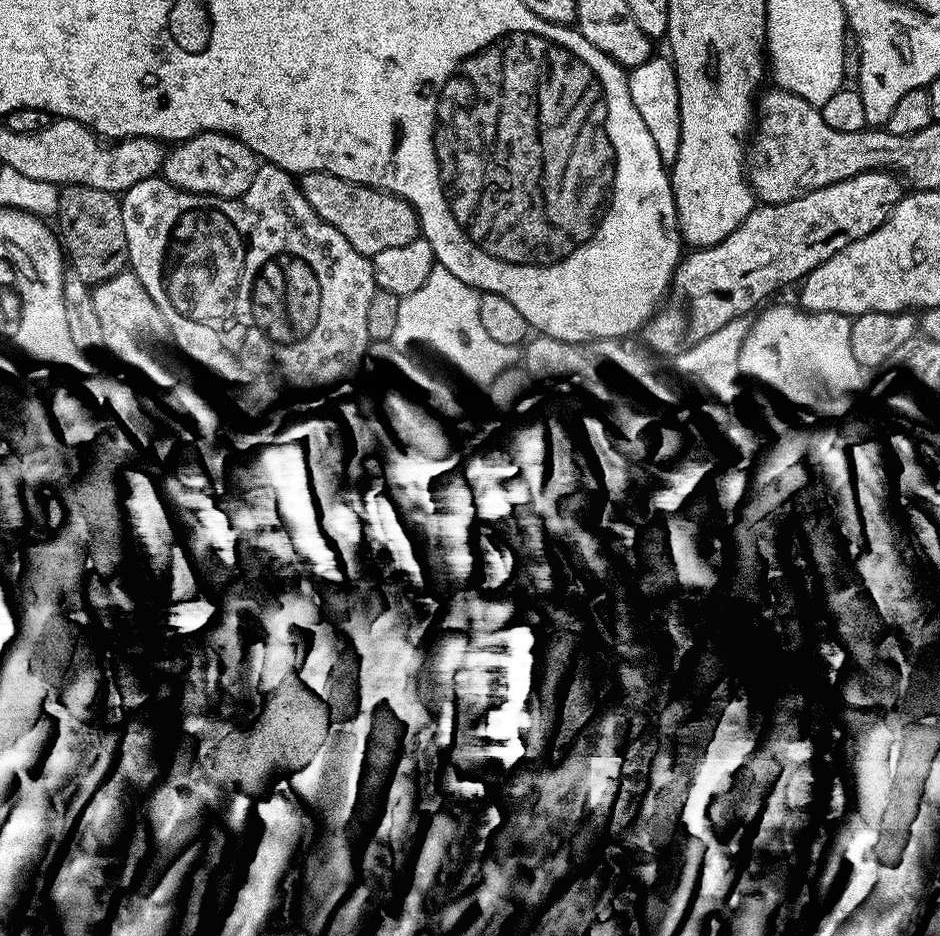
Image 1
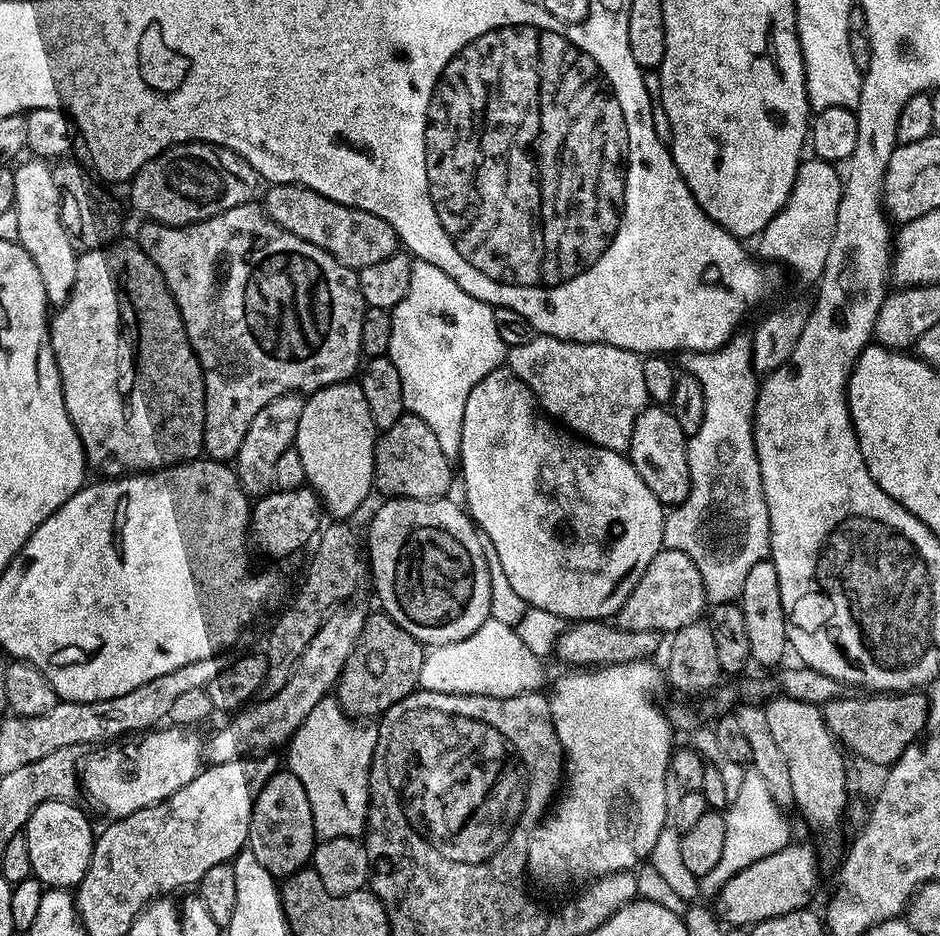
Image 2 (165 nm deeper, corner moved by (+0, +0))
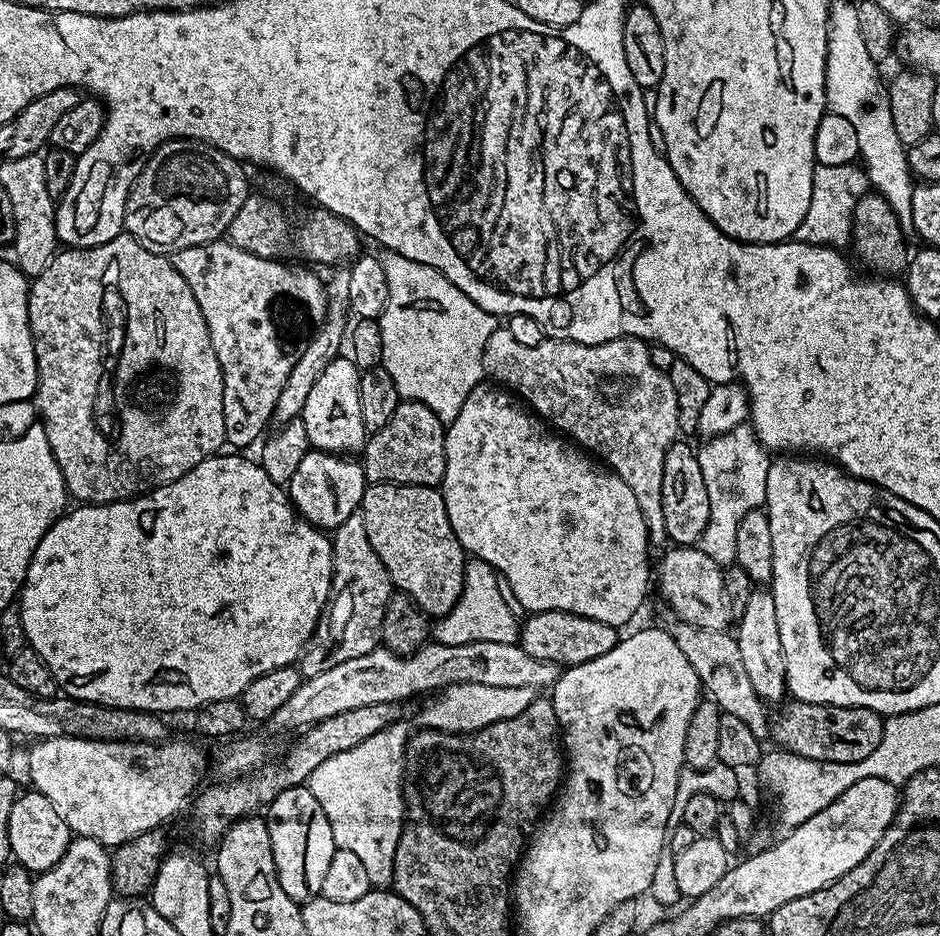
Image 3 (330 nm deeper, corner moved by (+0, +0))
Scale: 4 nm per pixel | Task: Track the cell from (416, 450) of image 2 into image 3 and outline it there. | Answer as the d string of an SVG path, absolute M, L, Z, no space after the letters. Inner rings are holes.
M404 400L382 430L371 433L362 449L364 479L368 484L401 484L434 488L444 483L446 425L417 400Z

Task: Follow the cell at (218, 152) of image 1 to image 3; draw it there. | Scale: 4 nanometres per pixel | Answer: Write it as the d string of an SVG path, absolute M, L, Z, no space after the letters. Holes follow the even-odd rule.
M168 140L153 152L142 174L134 182L124 211L124 232L136 239L151 252L171 254L190 246L208 244L227 233L234 214L242 210L242 202L250 195L248 176L241 161L230 158L222 150L211 148L195 140Z

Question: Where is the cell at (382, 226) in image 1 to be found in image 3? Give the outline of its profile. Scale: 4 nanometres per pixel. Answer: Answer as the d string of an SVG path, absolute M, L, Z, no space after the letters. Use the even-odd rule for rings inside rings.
M250 194L246 202L242 202L242 210L234 214L234 222L230 222L226 236L233 244L237 244L242 250L250 254L258 254L262 258L271 260L279 257L279 252L284 252L292 243L308 260L316 264L332 264L331 266L344 266L361 255L361 233L350 222L346 222L341 216L328 212L319 206L309 207L309 212L292 229L292 220L284 213L280 204L267 200L264 196Z

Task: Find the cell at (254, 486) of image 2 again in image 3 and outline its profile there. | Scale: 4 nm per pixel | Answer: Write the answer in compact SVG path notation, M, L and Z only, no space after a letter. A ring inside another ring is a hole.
M344 266L337 267L333 272L336 273L330 278L327 277L326 280L328 314L324 317L324 323L313 331L312 338L301 352L298 362L294 362L294 370L290 370L290 378L286 378L286 386L282 386L282 394L278 394L278 402L274 402L274 412L271 418L273 425L279 426L303 417L306 398L310 398L310 390L314 387L314 382L318 382L322 370L326 370L326 366L330 366L330 362L341 355L340 347L342 349L345 347L346 333L350 328L350 320L346 315L350 272Z

